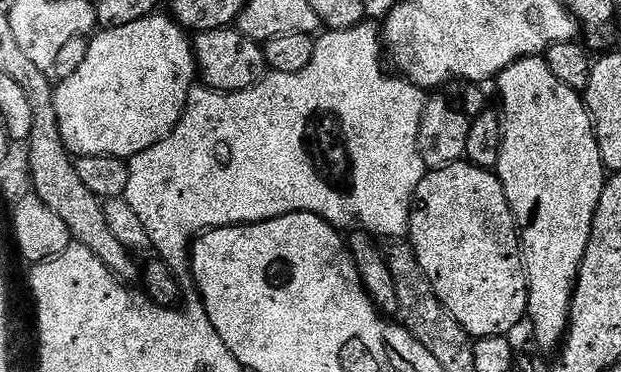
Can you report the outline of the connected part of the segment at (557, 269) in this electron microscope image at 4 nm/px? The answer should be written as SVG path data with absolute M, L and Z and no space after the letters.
M542 55L527 56L524 60L515 60L512 64L499 73L497 85L499 84L499 104L501 119L503 121L503 141L501 142L501 158L497 175L501 186L505 190L505 198L511 203L511 213L515 215L515 223L521 237L521 251L523 254L523 269L527 272L527 315L526 319L531 320L531 328L535 331L535 340L544 353L551 354L551 351L562 345L568 328L571 327L571 297L575 291L575 283L579 277L579 267L585 258L585 250L589 246L589 238L593 230L593 218L597 214L597 202L601 202L601 194L605 183L605 169L599 143L595 137L595 126L591 123L591 113L587 111L584 97L575 92L565 82L560 82L553 70L549 70L546 59Z

